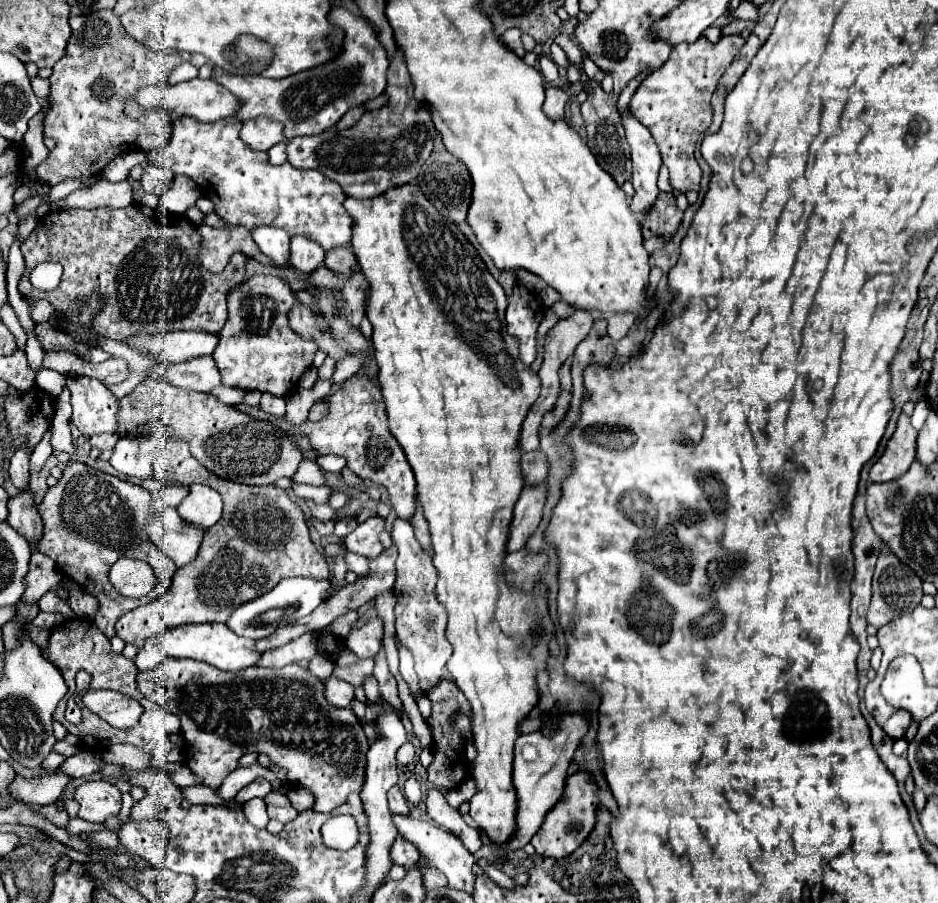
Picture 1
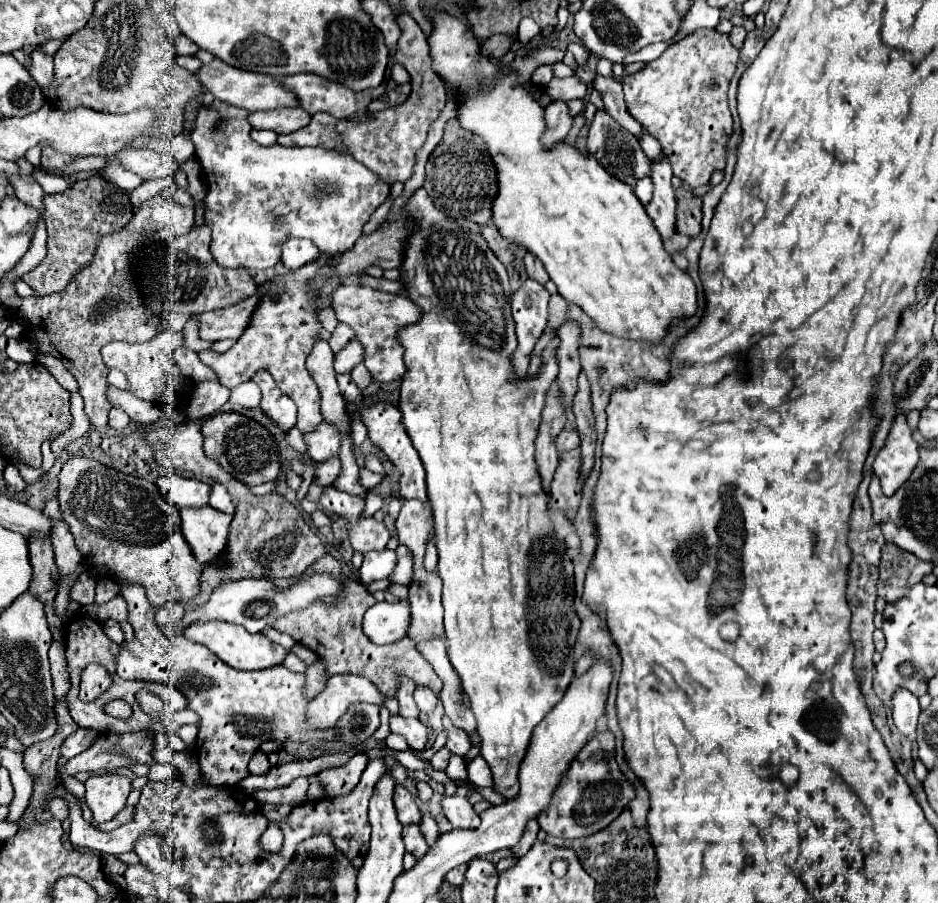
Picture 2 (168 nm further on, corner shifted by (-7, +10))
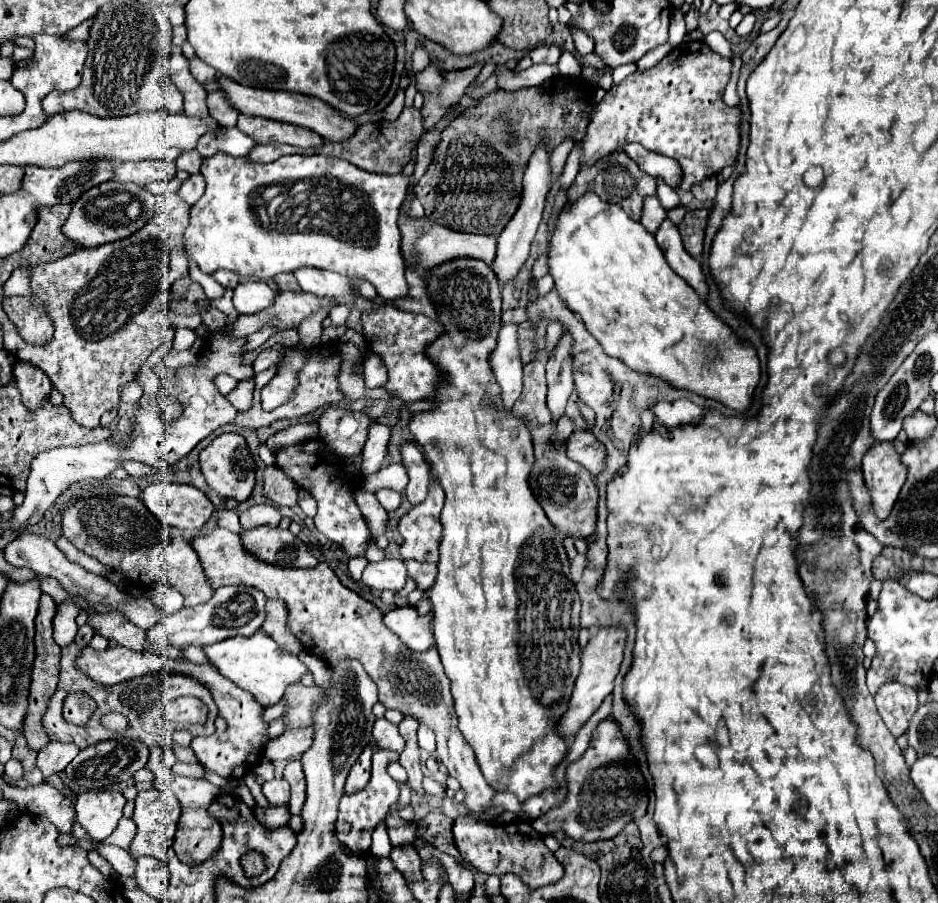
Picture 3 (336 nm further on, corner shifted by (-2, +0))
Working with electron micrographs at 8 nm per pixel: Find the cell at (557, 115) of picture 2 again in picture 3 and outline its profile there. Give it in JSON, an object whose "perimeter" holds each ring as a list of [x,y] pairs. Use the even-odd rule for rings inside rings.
{"perimeter":[[[544,146],[536,148],[536,152],[532,154],[528,170],[524,174],[524,194],[522,194],[520,208],[512,216],[512,220],[508,222],[508,226],[502,230],[502,234],[498,238],[498,254],[496,254],[496,260],[492,264],[492,270],[498,276],[500,286],[504,286],[510,280],[514,280],[516,274],[520,272],[520,268],[524,266],[524,262],[528,260],[530,244],[532,244],[532,240],[536,236],[536,230],[538,230],[538,224],[542,220],[544,202],[546,202],[546,194],[548,194],[548,186],[550,186],[550,164],[548,164],[548,158],[550,158],[550,154],[546,152]]]}

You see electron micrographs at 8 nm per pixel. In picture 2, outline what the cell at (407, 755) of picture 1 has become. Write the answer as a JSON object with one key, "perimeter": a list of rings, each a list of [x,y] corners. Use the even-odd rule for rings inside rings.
{"perimeter":[[[391,716],[389,726],[393,734],[401,734],[409,748],[413,750],[425,750],[427,744],[427,728],[417,718],[403,718],[403,716]]]}

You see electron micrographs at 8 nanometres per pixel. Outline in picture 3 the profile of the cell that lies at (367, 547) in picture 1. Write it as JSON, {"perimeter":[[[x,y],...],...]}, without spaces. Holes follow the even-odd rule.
{"perimeter":[[[308,438],[304,442],[298,442],[294,446],[282,448],[274,454],[276,466],[298,486],[308,490],[314,500],[318,502],[318,514],[314,516],[316,528],[336,542],[348,556],[362,556],[366,554],[366,544],[370,540],[368,524],[364,522],[364,516],[360,508],[356,506],[354,492],[360,488],[362,476],[346,476],[344,468],[340,464],[346,464],[344,458],[336,456],[332,448],[322,438]]]}

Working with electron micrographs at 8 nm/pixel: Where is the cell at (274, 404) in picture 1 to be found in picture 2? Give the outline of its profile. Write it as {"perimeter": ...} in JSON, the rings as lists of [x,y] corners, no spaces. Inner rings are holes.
{"perimeter":[[[259,370],[259,374],[255,374],[253,378],[261,392],[263,392],[263,400],[261,400],[261,410],[271,416],[281,430],[289,430],[295,426],[295,418],[297,418],[297,406],[295,402],[291,402],[291,398],[287,398],[283,392],[279,392],[279,388],[275,386],[275,380],[271,378],[271,374],[267,370]]]}

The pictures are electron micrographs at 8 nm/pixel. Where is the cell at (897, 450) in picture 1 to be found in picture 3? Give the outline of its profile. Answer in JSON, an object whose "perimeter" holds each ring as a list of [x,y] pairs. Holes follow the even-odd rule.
{"perimeter":[[[874,444],[862,460],[862,474],[868,486],[874,514],[886,520],[906,480],[906,468],[894,444]]]}

